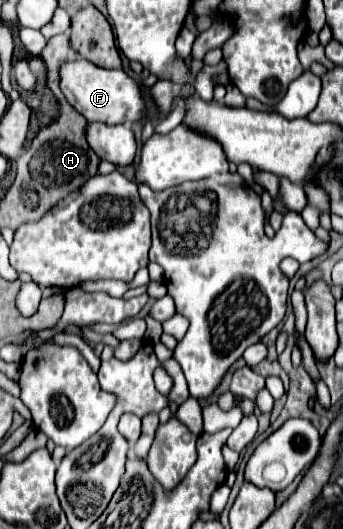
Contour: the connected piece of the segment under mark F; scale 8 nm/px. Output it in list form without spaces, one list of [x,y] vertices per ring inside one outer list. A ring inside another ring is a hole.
[[[67,59],[59,67],[59,87],[65,99],[87,121],[101,121],[107,125],[135,123],[145,115],[145,99],[141,87],[123,69],[103,69],[85,59]]]

